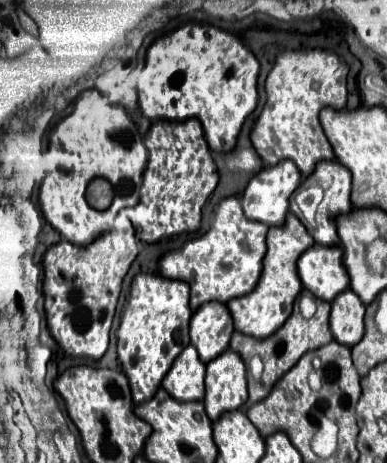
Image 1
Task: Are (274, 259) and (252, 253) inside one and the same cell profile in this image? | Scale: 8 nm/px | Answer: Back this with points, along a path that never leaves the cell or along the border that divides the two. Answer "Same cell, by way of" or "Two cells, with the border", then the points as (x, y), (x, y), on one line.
Two cells, with the border (226, 304), (231, 299), (247, 295), (248, 292), (255, 288), (261, 276), (262, 262), (267, 252), (266, 236), (268, 226)

